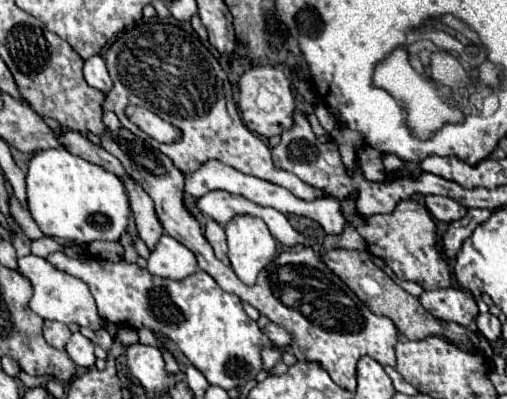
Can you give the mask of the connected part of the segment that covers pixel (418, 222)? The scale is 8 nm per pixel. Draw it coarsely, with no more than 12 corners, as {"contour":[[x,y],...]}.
{"contour":[[419,202],[345,218],[399,278],[423,290],[451,284],[435,222]]}

